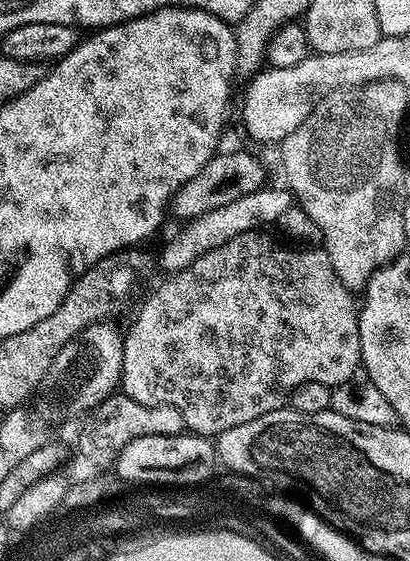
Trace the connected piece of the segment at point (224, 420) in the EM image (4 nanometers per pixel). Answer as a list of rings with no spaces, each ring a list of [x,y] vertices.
[[[260,231],[243,233],[226,243],[222,247],[214,247],[214,251],[206,251],[190,267],[173,272],[169,281],[164,281],[144,301],[136,322],[124,333],[124,362],[120,372],[122,391],[130,399],[138,399],[138,403],[147,405],[169,405],[178,407],[182,411],[185,426],[191,432],[201,437],[215,438],[222,431],[230,427],[238,427],[242,423],[250,423],[250,419],[258,419],[275,409],[283,409],[289,404],[292,389],[307,381],[322,383],[335,387],[349,381],[355,375],[360,363],[360,336],[358,335],[358,305],[352,297],[353,292],[348,290],[338,279],[334,267],[330,263],[328,254],[320,247],[296,247],[287,249],[279,245],[272,237],[263,237]]]

